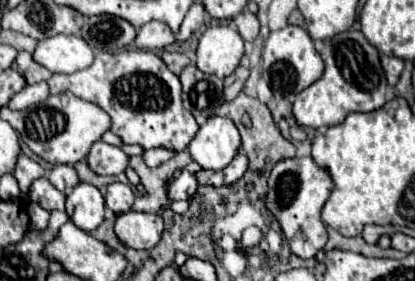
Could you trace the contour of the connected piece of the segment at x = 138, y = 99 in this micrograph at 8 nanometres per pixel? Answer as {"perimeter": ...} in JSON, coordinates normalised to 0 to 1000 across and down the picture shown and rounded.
{"perimeter":[[[294,181],[294,189],[231,189],[212,246],[169,267],[130,260],[116,281],[120,331],[169,324],[183,345],[231,367],[270,416],[270,473],[299,509],[333,509],[347,530],[395,523],[443,537],[477,473],[477,438],[439,374],[434,281],[390,224],[366,181]]]}

